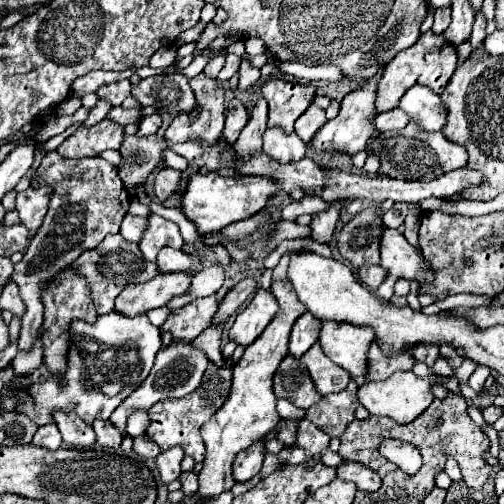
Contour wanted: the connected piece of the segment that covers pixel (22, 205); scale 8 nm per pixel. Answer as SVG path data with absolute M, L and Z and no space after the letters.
M43 186L39 190L27 188L25 192L17 194L17 212L21 218L21 224L29 228L29 232L35 232L41 226L41 220L47 214L49 204L49 188Z

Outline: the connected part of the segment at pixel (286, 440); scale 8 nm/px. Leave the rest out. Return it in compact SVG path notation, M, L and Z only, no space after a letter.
M295 422L279 424L279 426L277 426L277 438L279 438L285 446L293 446L293 442L295 442L295 430L297 430L297 424L295 424Z

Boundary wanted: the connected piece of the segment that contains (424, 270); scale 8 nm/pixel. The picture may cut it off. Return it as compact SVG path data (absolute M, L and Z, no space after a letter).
M383 228L379 248L381 266L389 272L387 280L377 288L379 300L389 300L393 296L393 284L399 276L407 280L419 280L419 284L433 280L431 266L417 254L417 250L405 240L405 236L399 230Z

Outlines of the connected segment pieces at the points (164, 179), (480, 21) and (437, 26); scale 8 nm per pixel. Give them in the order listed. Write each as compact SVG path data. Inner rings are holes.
M161 168L161 170L157 172L153 190L155 190L155 196L157 196L159 202L167 200L167 198L177 190L179 178L181 178L181 172L179 172L179 170L173 170L173 168Z
M479 12L477 16L475 16L475 24L473 24L473 34L471 34L471 38L469 38L469 42L471 42L471 48L473 50L477 50L477 48L483 48L483 42L485 42L485 16Z
M439 8L435 10L435 22L433 22L433 34L443 34L451 22L451 10L449 8Z

